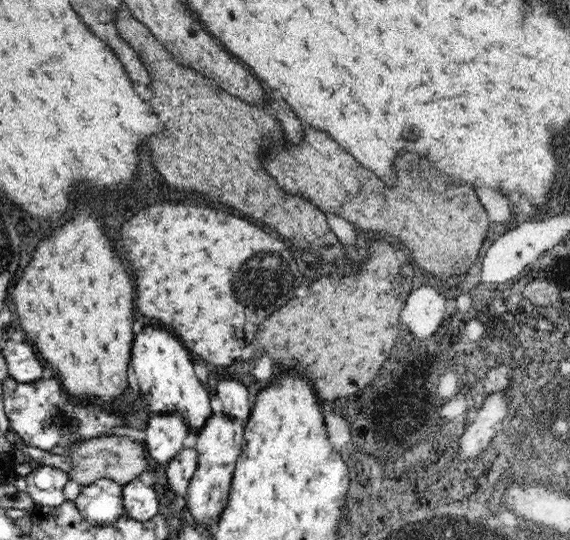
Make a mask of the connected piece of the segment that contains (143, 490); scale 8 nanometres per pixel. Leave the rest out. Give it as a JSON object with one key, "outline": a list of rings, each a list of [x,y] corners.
{"outline":[[[139,478],[123,485],[122,494],[124,513],[137,521],[147,521],[161,513],[159,510],[159,499],[157,498],[155,489],[153,486],[144,485]]]}

